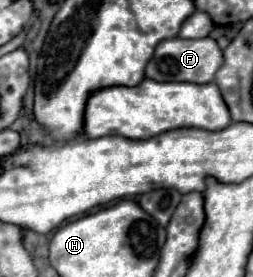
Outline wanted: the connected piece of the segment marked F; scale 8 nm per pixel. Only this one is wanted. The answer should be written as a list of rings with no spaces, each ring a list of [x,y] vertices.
[[[211,37],[205,39],[165,39],[157,45],[145,75],[153,81],[189,81],[189,83],[209,83],[213,81],[217,69],[223,63],[223,53],[217,47],[217,41]]]

